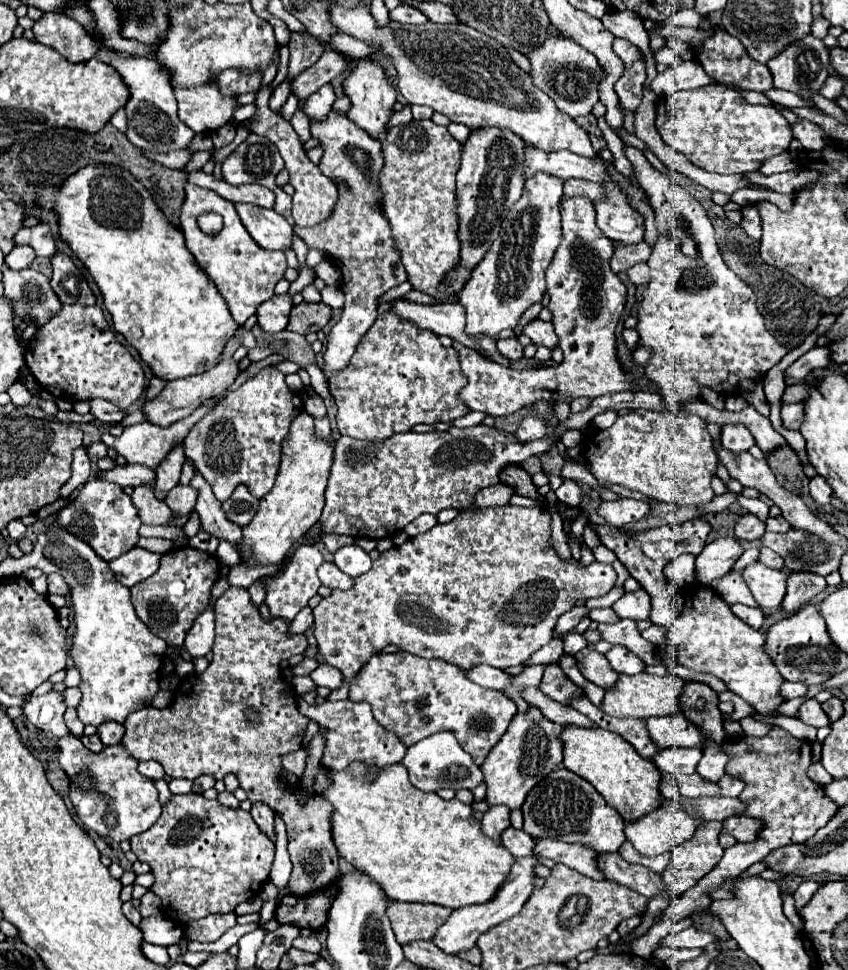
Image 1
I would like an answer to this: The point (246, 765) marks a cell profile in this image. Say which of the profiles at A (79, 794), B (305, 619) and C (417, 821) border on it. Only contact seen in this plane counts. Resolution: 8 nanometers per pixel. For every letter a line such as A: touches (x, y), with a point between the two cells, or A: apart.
A: touches (129, 752)
B: touches (294, 632)
C: touches (330, 822)

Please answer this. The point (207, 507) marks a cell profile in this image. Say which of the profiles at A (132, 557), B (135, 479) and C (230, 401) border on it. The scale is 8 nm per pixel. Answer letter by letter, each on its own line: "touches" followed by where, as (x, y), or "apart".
A: apart
B: apart
C: touches (209, 484)

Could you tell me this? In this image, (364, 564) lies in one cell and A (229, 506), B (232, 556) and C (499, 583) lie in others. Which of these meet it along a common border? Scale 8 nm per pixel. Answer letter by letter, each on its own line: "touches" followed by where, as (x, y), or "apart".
A: apart
B: apart
C: touches (364, 572)

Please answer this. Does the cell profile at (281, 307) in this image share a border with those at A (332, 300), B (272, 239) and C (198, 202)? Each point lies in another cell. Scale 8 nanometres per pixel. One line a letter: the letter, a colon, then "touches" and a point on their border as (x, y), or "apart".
A: apart
B: apart
C: touches (263, 302)

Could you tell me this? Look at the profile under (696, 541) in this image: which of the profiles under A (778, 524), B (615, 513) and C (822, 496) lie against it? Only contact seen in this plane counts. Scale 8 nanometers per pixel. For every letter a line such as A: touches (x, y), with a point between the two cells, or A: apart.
A: apart
B: touches (613, 525)
C: apart

